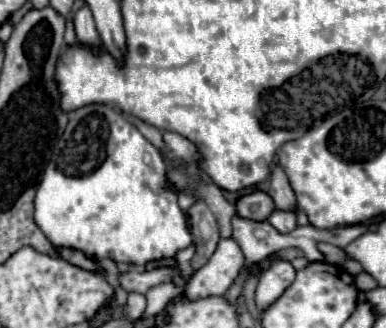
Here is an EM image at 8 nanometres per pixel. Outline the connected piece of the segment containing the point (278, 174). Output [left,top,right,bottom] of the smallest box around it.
[269,165,295,209]

